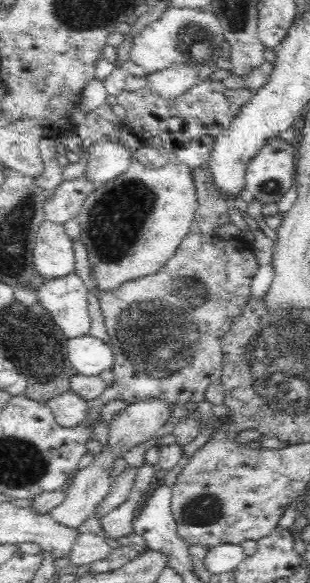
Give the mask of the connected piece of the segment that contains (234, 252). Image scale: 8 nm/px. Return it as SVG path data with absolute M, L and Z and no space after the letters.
M193 168L192 174L198 207L191 229L173 257L157 273L122 283L114 290L98 292L104 325L110 336L112 352L115 353L112 365L114 380L97 399L88 401L88 420L97 418L102 406L113 400L132 404L147 398L163 398L174 405L186 401L203 401L205 390L221 377L221 338L239 319L250 298L250 283L262 268L245 241L239 237L231 239L233 241L224 241L217 235L215 223L231 207L230 201L215 191L208 169Z

